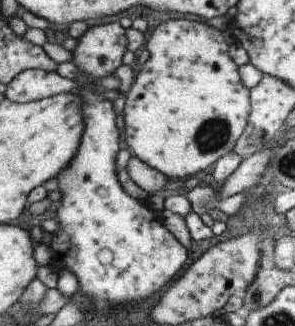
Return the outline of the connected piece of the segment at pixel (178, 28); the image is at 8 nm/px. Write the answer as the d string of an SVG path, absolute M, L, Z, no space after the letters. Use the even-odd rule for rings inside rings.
M170 19L162 22L153 30L151 35L146 36L146 49L150 57L142 65L142 69L137 74L130 90L127 92L125 106L122 111L125 124L125 141L132 156L140 158L140 160L146 162L148 166L152 166L152 168L159 170L162 174L166 174L168 178L188 178L188 176L199 176L203 175L204 172L211 171L220 158L234 150L235 143L238 142L236 138L239 138L239 136L243 134L247 126L247 119L251 112L250 91L240 82L240 74L236 72L234 62L232 62L232 60L228 58L228 54L226 54L228 44L218 38L218 36L226 36L226 34L222 34L222 32L226 31L227 30L212 28L206 24L206 22Z

